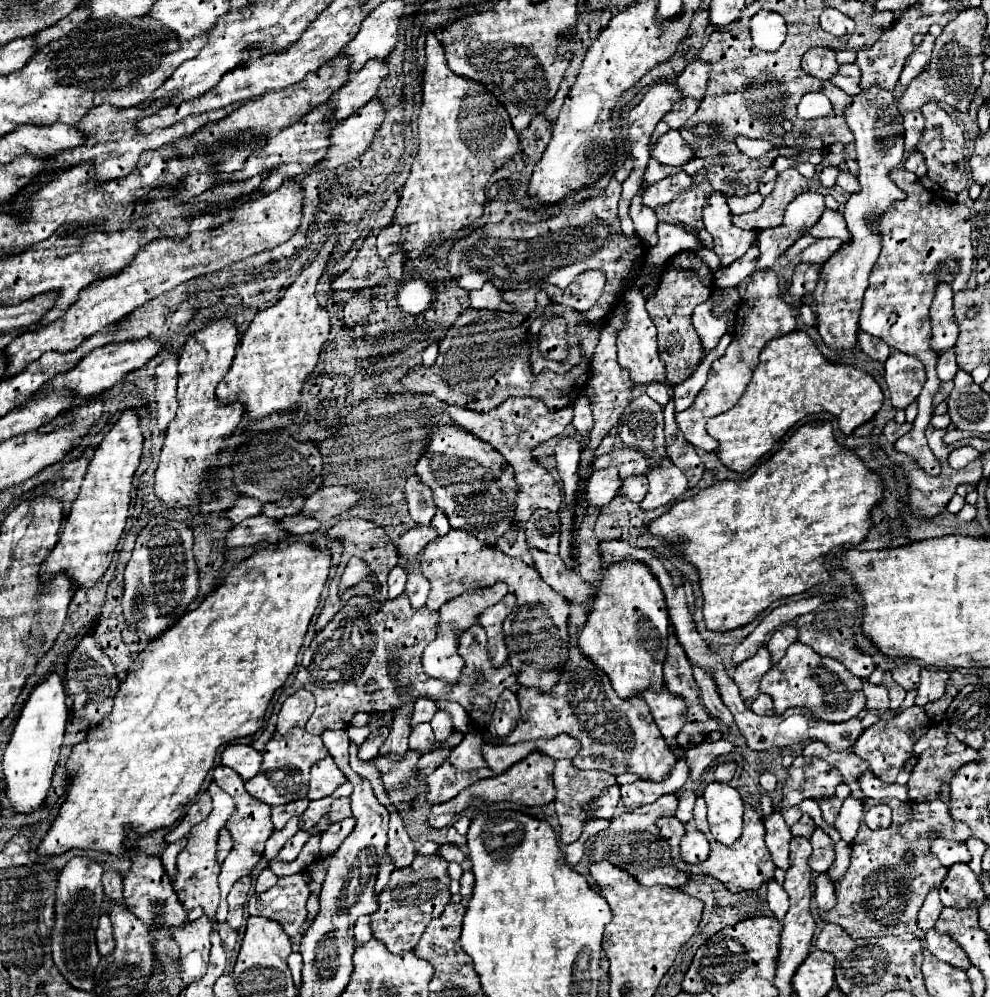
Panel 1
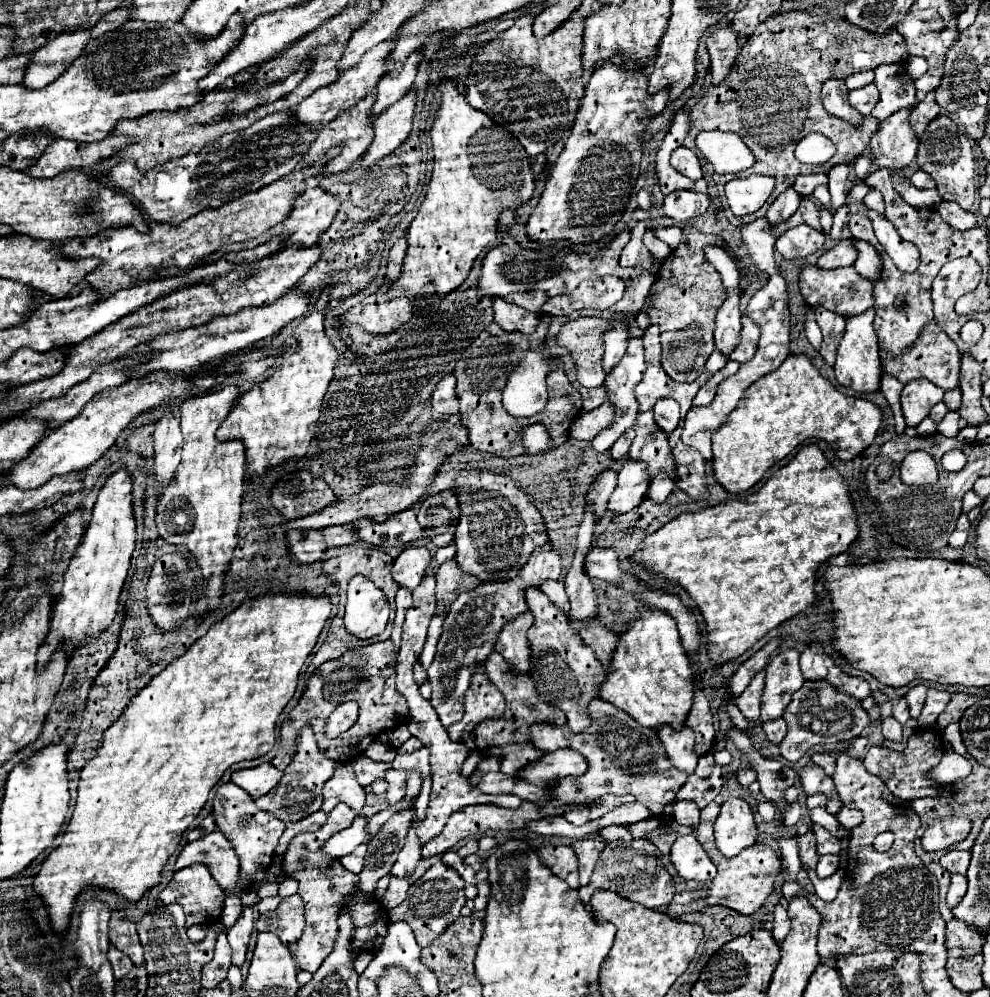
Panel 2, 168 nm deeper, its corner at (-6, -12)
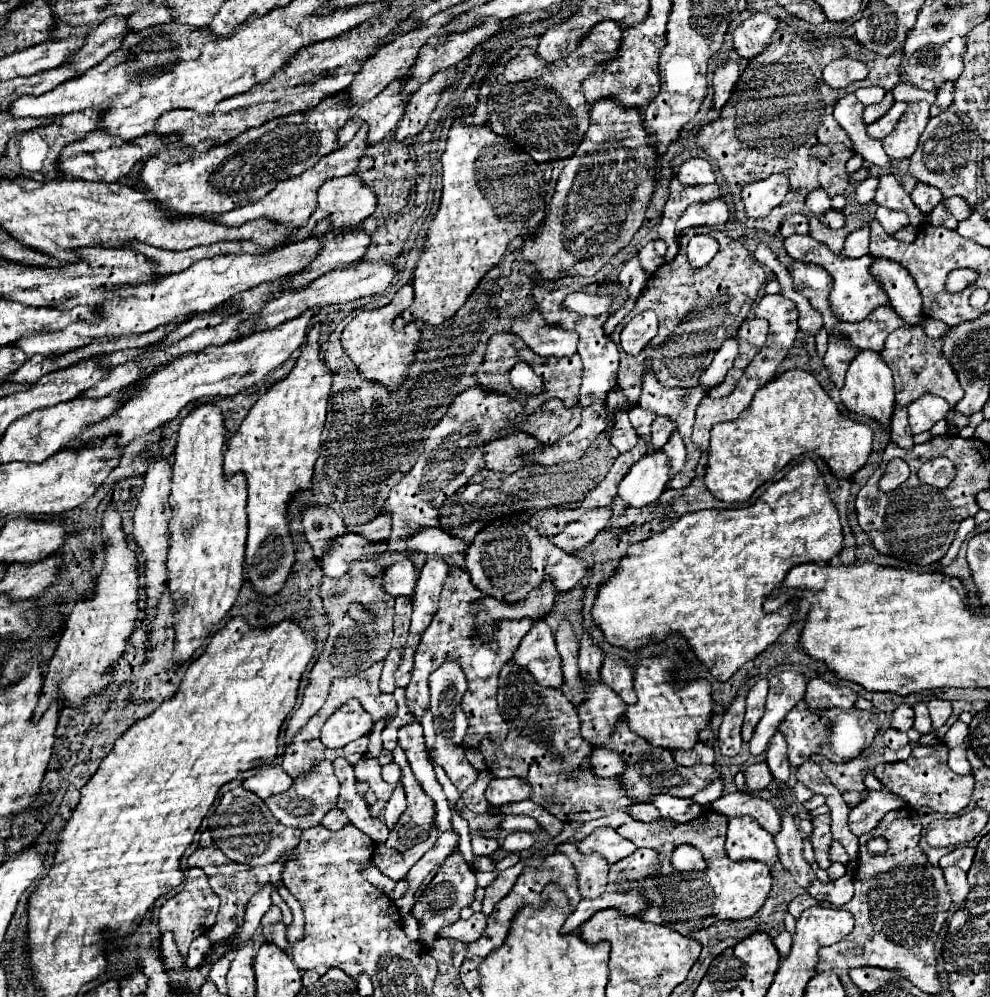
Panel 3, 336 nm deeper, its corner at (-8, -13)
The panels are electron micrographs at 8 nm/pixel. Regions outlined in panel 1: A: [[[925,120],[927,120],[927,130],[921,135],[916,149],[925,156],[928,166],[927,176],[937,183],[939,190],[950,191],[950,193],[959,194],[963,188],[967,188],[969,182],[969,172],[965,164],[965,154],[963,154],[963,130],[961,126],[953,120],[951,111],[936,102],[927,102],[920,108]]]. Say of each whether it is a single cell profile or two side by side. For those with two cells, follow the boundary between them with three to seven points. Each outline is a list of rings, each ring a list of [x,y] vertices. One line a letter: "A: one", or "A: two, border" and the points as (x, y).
A: one

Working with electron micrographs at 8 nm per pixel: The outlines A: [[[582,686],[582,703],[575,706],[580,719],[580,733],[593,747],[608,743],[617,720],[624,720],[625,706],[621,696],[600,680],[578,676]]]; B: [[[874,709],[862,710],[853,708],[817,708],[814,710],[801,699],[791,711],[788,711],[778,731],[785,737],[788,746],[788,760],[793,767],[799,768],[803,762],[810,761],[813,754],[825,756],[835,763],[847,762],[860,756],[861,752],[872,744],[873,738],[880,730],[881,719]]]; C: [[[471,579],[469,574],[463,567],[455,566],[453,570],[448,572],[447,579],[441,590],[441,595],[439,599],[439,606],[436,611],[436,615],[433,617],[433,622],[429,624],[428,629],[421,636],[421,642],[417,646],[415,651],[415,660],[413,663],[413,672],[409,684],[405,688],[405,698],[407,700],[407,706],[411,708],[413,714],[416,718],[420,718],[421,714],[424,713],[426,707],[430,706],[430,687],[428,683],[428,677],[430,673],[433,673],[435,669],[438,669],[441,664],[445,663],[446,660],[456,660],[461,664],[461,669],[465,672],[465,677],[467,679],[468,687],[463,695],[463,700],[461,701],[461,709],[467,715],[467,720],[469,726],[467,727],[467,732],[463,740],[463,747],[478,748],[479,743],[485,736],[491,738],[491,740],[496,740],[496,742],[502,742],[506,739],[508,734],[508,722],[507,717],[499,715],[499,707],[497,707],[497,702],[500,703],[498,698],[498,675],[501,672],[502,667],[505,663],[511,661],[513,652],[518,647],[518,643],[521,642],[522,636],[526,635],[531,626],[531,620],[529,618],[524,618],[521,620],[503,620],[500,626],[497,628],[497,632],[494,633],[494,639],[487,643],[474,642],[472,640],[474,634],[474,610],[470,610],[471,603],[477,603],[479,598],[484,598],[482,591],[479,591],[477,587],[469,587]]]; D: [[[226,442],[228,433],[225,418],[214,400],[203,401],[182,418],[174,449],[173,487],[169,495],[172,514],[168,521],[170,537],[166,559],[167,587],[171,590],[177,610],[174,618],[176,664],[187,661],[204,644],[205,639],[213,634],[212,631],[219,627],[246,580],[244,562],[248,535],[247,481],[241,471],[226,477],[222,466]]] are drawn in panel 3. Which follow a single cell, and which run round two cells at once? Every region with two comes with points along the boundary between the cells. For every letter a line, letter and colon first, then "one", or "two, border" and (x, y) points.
A: one
B: one
C: one
D: one

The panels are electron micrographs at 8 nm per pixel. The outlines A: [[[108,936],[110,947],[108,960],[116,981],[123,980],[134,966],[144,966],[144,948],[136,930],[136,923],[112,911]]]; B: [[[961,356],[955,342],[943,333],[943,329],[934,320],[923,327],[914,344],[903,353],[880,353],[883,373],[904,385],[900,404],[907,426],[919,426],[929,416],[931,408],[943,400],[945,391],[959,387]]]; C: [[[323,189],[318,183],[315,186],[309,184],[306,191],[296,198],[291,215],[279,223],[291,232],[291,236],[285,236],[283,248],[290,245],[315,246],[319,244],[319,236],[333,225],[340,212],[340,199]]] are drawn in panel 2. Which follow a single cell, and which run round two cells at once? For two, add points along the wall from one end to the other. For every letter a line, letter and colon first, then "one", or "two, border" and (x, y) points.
A: two, border (110, 945), (114, 945), (122, 951), (134, 965)
B: two, border (904, 385), (908, 381), (924, 378), (938, 385), (944, 391)
C: one

